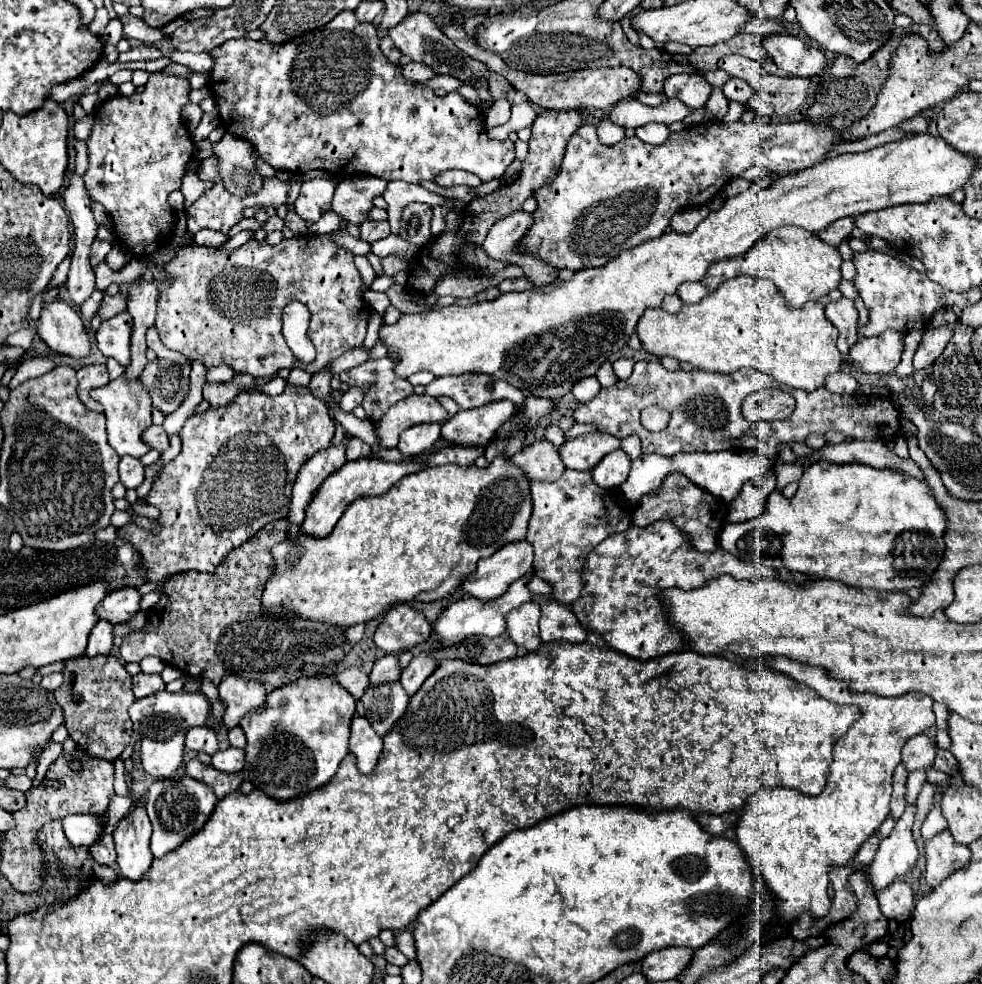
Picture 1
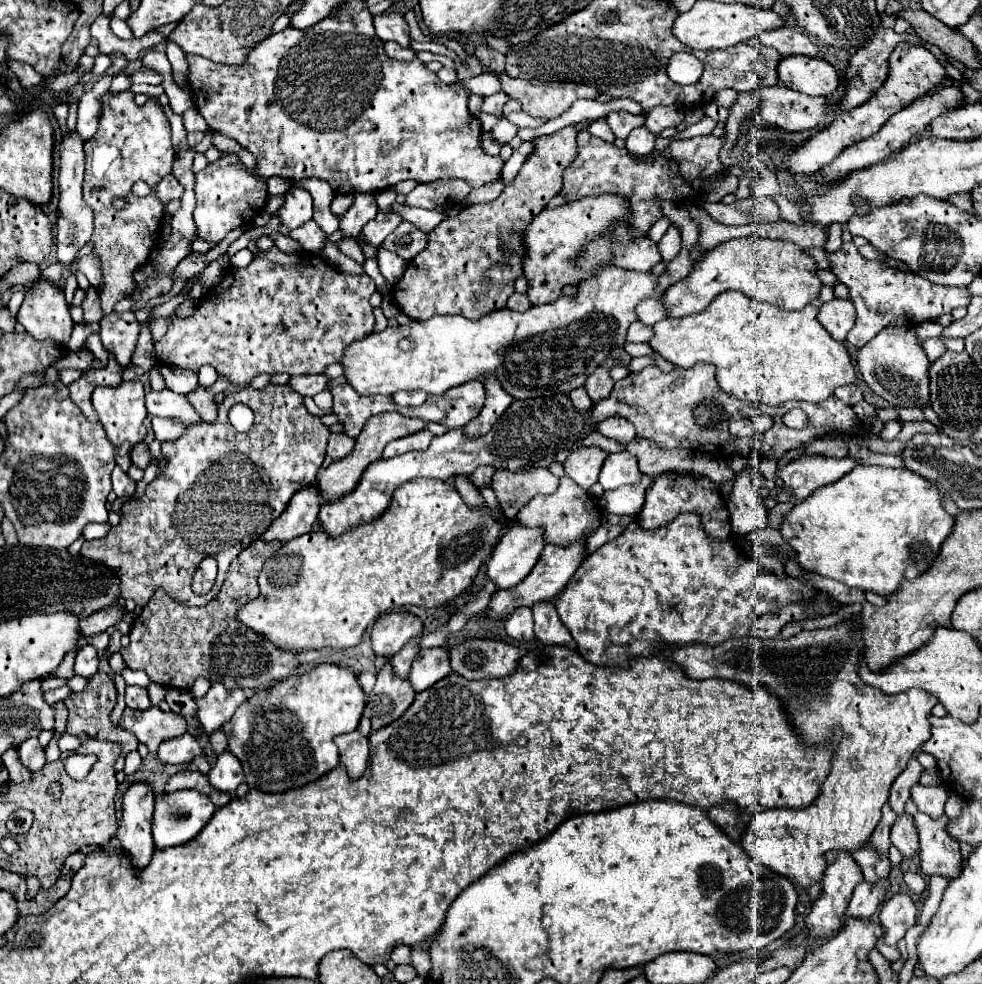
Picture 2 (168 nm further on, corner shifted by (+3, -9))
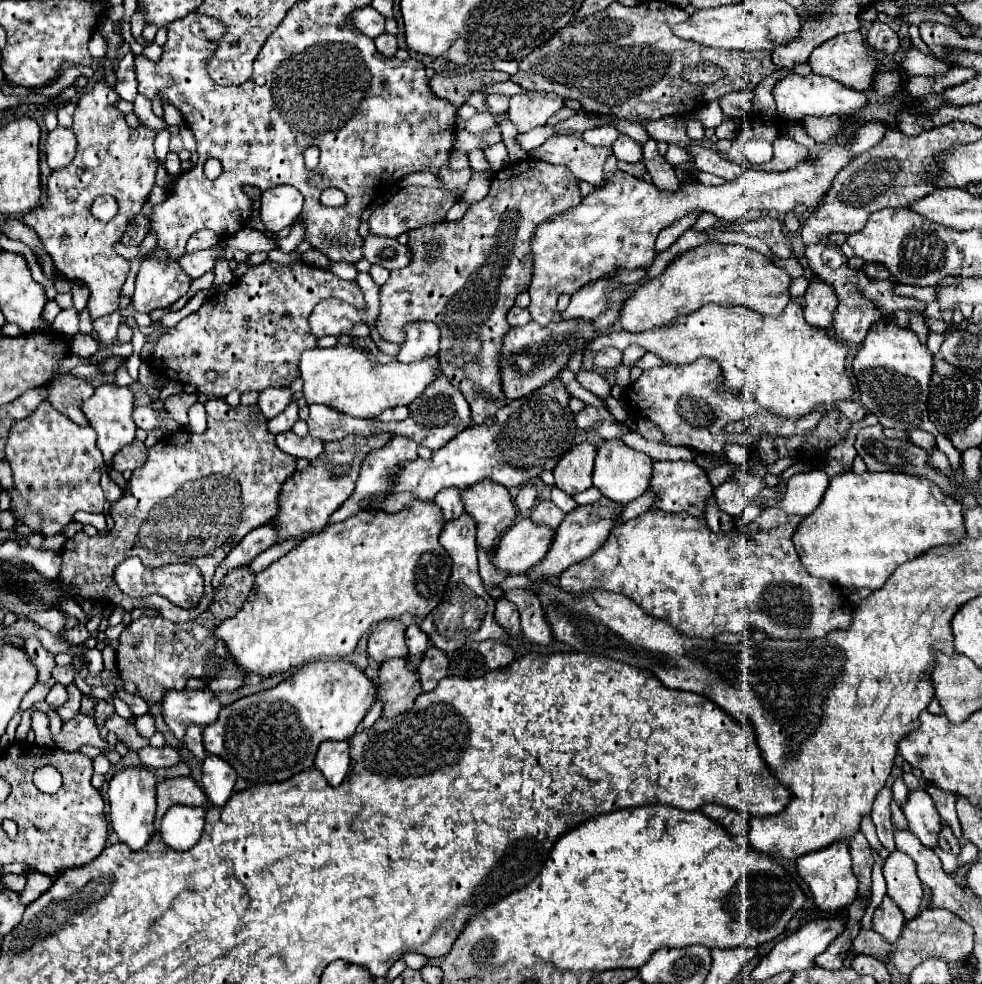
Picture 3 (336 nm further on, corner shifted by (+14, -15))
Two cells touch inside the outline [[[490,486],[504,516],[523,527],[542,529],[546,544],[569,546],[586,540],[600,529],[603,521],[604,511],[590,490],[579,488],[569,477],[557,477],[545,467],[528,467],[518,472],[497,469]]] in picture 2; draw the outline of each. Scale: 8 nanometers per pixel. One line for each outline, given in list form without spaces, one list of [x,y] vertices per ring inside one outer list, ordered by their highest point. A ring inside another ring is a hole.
[[[528,467],[518,472],[497,469],[491,478],[491,489],[495,492],[498,505],[508,520],[515,521],[517,512],[532,497],[555,493],[560,485],[557,477],[545,467]]]
[[[563,476],[555,493],[539,494],[527,501],[517,512],[516,522],[523,527],[538,528],[543,531],[546,544],[569,546],[573,543],[590,538],[603,521],[604,511],[598,500],[590,495],[590,490],[579,488],[571,478]]]

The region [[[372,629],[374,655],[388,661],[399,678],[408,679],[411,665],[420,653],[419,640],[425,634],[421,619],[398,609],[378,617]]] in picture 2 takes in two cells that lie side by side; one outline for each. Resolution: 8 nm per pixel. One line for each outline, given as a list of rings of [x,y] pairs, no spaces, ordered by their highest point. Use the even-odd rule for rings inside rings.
[[[401,609],[378,617],[372,629],[372,650],[375,656],[383,660],[393,657],[408,642],[420,639],[425,634],[421,619]]]
[[[420,639],[411,640],[407,645],[403,646],[397,654],[386,659],[399,678],[408,679],[411,665],[415,657],[420,653],[420,649],[418,648],[419,640]]]

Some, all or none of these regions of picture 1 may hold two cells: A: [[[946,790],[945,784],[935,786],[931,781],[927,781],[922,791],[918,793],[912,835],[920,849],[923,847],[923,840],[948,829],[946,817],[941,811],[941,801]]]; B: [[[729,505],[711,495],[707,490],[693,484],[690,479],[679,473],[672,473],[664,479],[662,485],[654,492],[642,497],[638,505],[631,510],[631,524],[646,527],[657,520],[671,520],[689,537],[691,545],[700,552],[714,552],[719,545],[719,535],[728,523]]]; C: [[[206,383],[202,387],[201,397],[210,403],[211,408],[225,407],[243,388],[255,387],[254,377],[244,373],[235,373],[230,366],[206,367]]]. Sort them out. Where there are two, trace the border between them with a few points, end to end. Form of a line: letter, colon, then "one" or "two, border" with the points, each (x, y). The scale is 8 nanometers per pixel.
A: two, border (936, 786), (931, 798), (930, 808), (920, 826), (920, 835), (923, 839)
B: one
C: two, border (235, 373), (225, 381), (207, 383)

